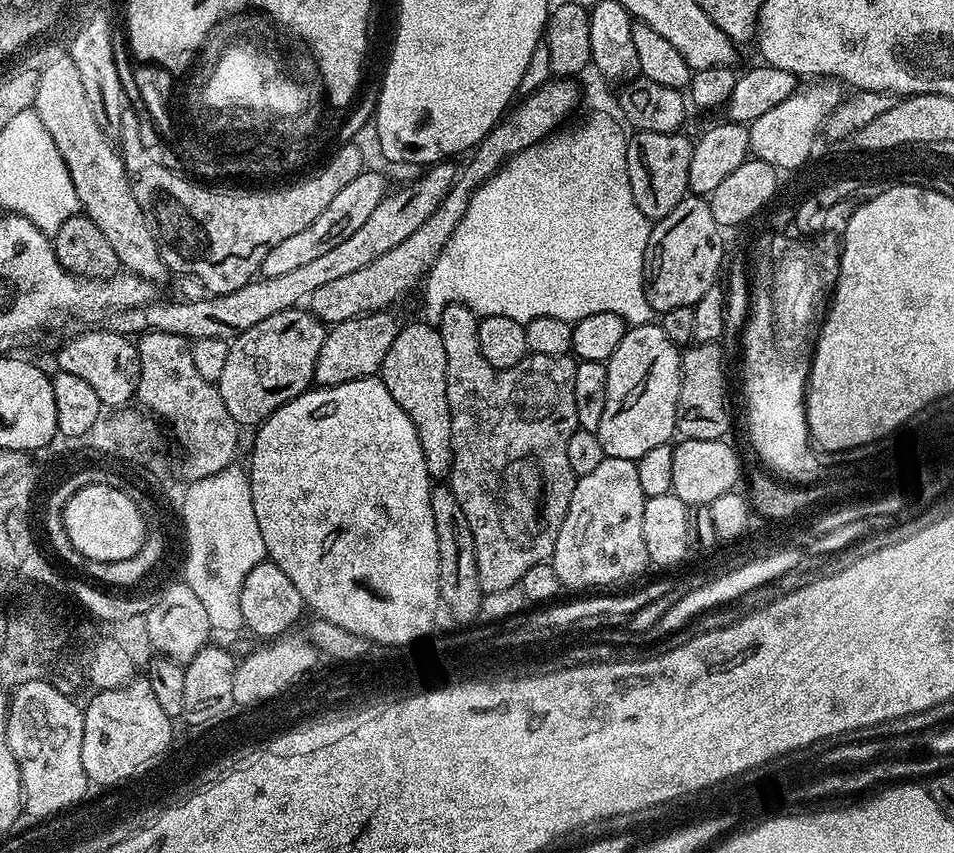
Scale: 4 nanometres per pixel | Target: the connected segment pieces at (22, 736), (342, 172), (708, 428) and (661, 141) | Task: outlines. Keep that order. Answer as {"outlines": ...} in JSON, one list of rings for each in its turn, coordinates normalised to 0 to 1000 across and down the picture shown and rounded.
{"outlines":[[[[40,797],[20,803],[8,823],[6,865],[21,899],[21,916],[25,923],[24,946],[34,959],[55,959],[80,943],[94,925],[90,903],[86,903],[86,856],[88,836],[69,812],[63,811],[53,798]]],[[[370,166],[354,175],[346,185],[346,195],[341,196],[340,205],[334,206],[334,210],[325,211],[314,219],[306,220],[306,224],[288,225],[286,229],[278,229],[274,223],[251,225],[247,220],[217,220],[214,216],[202,217],[192,203],[186,200],[178,204],[178,197],[170,199],[170,195],[168,204],[166,196],[164,202],[149,199],[147,204],[153,206],[143,206],[143,216],[138,222],[146,240],[161,242],[170,270],[182,288],[182,293],[174,293],[172,305],[177,320],[190,319],[193,324],[202,324],[215,338],[215,343],[232,347],[261,333],[276,315],[279,298],[283,298],[283,293],[287,293],[291,284],[321,270],[321,265],[325,265],[325,260],[329,260],[329,256],[333,256],[333,251],[338,251],[338,246],[342,246],[342,242],[350,237],[354,223],[360,223],[366,213],[371,213],[371,209],[375,209],[377,202],[383,200],[382,178],[375,170],[376,168]]],[[[754,402],[731,403],[716,409],[713,419],[713,456],[709,504],[723,516],[757,516],[763,506],[763,474],[759,470],[759,413]]],[[[668,154],[658,159],[656,195],[660,204],[660,223],[669,246],[677,251],[680,260],[698,256],[711,237],[722,229],[721,210],[723,209],[723,181],[726,165],[720,164],[712,154],[704,156],[681,156]]]]}

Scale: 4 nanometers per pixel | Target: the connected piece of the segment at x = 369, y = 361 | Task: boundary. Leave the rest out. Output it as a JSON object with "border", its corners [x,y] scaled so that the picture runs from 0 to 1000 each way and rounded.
{"border":[[[411,363],[389,366],[347,381],[340,390],[338,411],[333,414],[330,449],[345,455],[358,448],[371,448],[375,443],[394,441],[406,413],[409,411],[409,404],[412,403],[413,396],[417,396],[421,383],[420,376],[415,376],[413,367]]]}

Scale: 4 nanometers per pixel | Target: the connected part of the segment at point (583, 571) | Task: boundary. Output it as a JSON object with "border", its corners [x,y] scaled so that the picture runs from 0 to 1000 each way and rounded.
{"border":[[[634,535],[622,553],[605,562],[577,653],[592,691],[633,692],[636,685],[650,685],[681,666],[673,626],[676,585],[665,539]]]}

